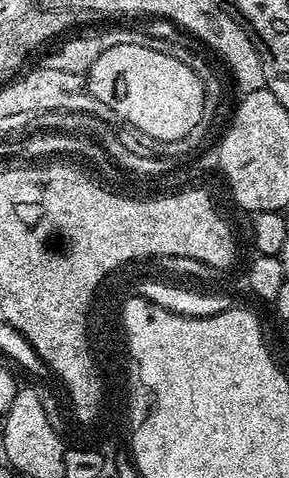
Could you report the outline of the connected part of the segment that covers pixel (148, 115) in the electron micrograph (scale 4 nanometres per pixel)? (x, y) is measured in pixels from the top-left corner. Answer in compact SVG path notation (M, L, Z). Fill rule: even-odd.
M122 43L98 55L94 67L87 71L86 84L98 103L106 103L124 123L159 141L189 135L206 112L201 78L186 63L178 63L178 59L162 55L162 51L134 43Z

